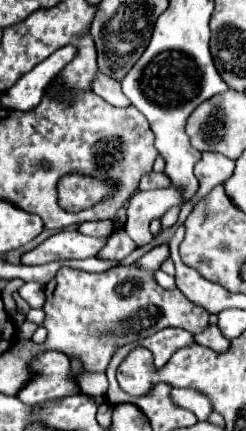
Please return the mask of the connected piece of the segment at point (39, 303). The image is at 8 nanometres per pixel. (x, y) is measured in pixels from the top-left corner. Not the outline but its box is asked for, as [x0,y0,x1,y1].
[20,282,46,308]

